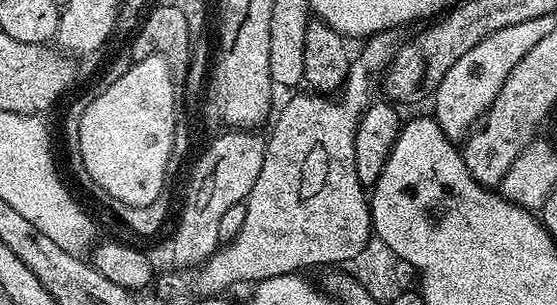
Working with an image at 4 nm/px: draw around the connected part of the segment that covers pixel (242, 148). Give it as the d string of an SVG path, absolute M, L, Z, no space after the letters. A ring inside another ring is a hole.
M249 130L246 135L228 135L228 138L220 139L216 146L212 145L206 155L196 158L196 167L192 170L192 179L188 182L188 195L184 198L184 211L180 214L180 223L176 226L176 235L172 238L172 258L180 268L199 266L215 252L221 245L220 229L222 228L222 216L234 204L244 202L247 199L250 188L254 188L254 180L258 180L258 172L262 172L262 160L264 159L265 135L256 130Z

